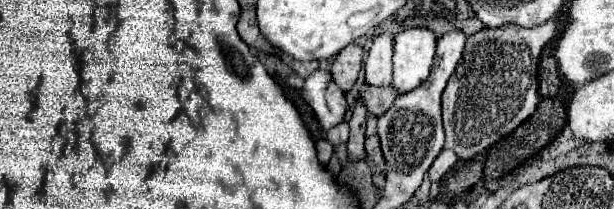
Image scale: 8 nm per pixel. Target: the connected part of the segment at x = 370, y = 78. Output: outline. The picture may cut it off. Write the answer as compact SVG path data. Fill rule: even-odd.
M389 32L373 38L369 58L365 62L365 82L389 86L393 80L393 36Z

